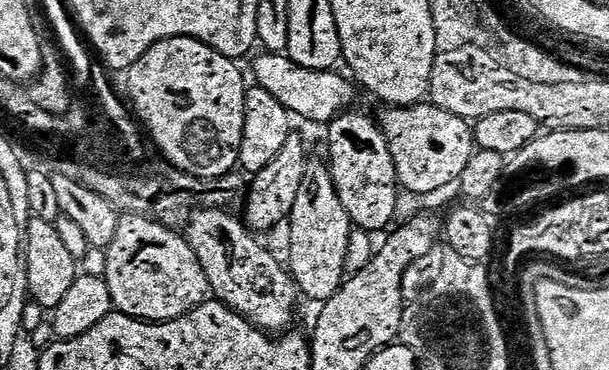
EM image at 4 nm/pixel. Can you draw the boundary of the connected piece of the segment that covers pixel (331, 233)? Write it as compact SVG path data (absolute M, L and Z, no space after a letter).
M311 157L307 164L306 174L303 175L302 184L299 186L297 201L294 210L288 219L290 226L290 262L289 271L296 280L297 288L308 299L323 302L330 299L339 291L346 276L345 260L347 258L348 244L354 225L342 200L337 193L336 184L333 182L331 167L321 158Z

